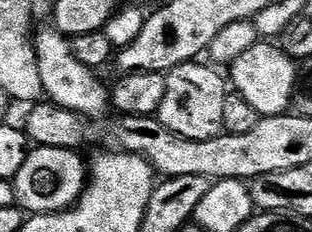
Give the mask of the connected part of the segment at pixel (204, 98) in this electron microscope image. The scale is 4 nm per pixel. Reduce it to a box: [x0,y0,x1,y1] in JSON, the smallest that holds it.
[155,61,227,139]

